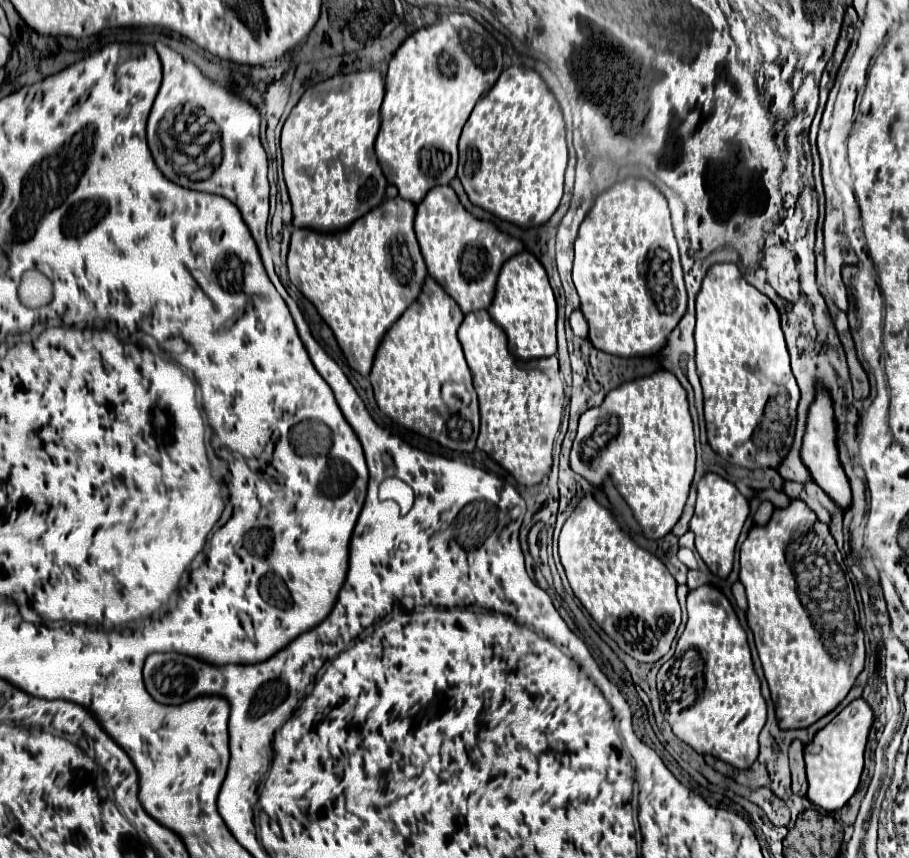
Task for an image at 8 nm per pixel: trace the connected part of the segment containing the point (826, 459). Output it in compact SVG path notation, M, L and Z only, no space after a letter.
M822 383L816 387L816 397L808 409L808 423L806 423L806 433L802 439L800 447L800 459L806 465L812 481L842 509L850 509L852 505L852 487L850 479L842 467L840 455L838 455L838 425L836 425L836 415L834 415L834 401L828 391L828 387L822 387Z

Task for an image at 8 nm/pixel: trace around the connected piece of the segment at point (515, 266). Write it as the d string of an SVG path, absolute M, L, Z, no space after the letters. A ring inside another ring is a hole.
M528 251L514 255L508 259L500 271L496 283L496 295L488 309L492 321L500 325L508 335L508 349L512 355L516 353L520 359L546 359L556 355L556 319L558 319L558 305L548 283L546 271L542 263Z

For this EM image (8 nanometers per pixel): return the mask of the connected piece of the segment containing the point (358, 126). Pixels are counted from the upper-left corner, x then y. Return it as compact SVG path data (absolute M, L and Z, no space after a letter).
M368 69L368 71L354 71L354 73L348 73L348 75L336 75L332 79L326 79L310 89L306 89L306 93L300 97L300 101L296 103L296 107L290 111L284 127L282 127L282 137L280 137L280 143L282 143L282 169L284 169L284 181L286 181L286 187L288 187L288 193L290 193L290 201L292 201L292 207L294 207L294 227L310 227L310 229L318 229L318 231L340 231L344 227L348 227L352 221L356 221L360 215L366 215L372 207L378 207L384 199L384 191L386 191L386 177L378 165L378 159L374 155L374 139L378 135L378 129L380 129L380 105L382 105L382 99L384 99L384 77L382 73L378 73L376 69Z

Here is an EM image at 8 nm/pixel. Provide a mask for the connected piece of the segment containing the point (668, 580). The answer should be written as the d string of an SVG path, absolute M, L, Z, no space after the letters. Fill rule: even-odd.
M586 493L580 499L578 507L572 511L572 515L566 519L560 531L558 547L560 547L560 561L564 565L574 595L580 599L580 603L586 607L592 619L602 627L602 631L610 639L614 639L626 655L634 657L640 663L654 663L662 659L670 651L670 645L676 637L682 619L682 609L676 597L678 583L670 575L666 565L650 551L638 547L630 539L630 535L620 529L610 509L602 507L592 493Z

